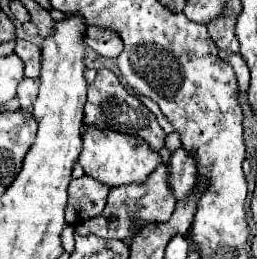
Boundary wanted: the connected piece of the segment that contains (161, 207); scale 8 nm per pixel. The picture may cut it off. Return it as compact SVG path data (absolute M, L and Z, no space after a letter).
M160 164L160 168L156 168L148 176L148 180L142 184L112 188L102 216L96 216L96 220L86 220L84 224L78 224L76 234L80 234L80 236L94 234L98 238L124 240L124 238L130 238L140 228L140 224L168 222L174 212L174 206L176 206L176 196L170 188L170 168L168 168L168 164Z

